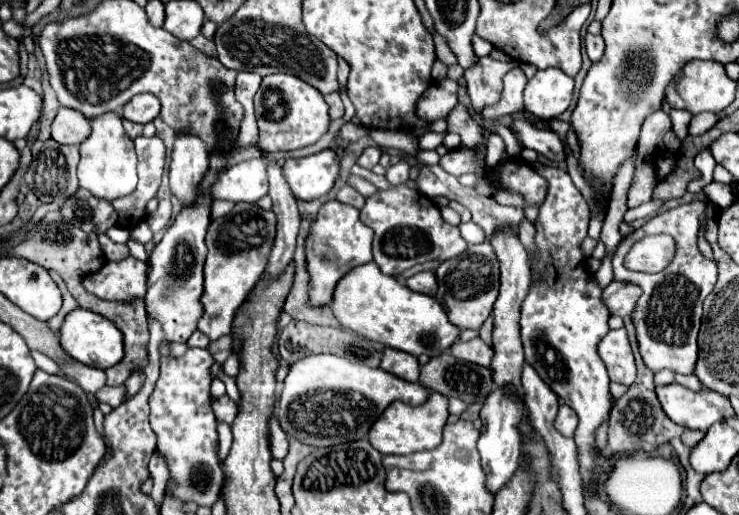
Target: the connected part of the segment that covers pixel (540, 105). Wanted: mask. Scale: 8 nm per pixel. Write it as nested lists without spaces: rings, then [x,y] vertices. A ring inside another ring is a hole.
[[[562,69],[536,71],[524,89],[524,107],[540,119],[554,119],[568,109],[572,89],[574,79]]]

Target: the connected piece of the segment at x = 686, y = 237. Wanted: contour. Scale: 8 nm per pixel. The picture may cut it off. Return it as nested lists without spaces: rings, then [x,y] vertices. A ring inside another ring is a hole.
[[[692,201],[692,203],[684,203],[676,209],[662,211],[658,215],[650,217],[632,235],[624,237],[612,257],[614,281],[632,283],[642,289],[636,309],[632,311],[632,323],[636,327],[636,339],[638,339],[638,349],[640,349],[642,361],[654,373],[660,369],[670,369],[674,373],[690,375],[696,365],[696,355],[698,355],[696,337],[698,337],[700,319],[702,319],[702,301],[712,293],[716,279],[718,279],[716,261],[706,259],[696,245],[704,211],[706,211],[706,203],[702,203],[702,201]],[[658,233],[672,235],[676,239],[676,245],[680,247],[680,255],[676,255],[676,259],[670,263],[670,267],[666,267],[660,273],[634,273],[634,271],[628,271],[626,267],[622,267],[624,255],[630,251],[630,247],[638,239],[642,239],[646,235],[658,235]]]

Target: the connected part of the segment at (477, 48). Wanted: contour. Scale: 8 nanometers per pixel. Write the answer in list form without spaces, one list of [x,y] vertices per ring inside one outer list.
[[[474,35],[472,47],[474,47],[474,53],[476,53],[478,57],[486,57],[486,55],[490,55],[490,51],[494,49],[494,45],[492,45],[492,43],[488,43],[486,39],[482,39],[480,35]]]

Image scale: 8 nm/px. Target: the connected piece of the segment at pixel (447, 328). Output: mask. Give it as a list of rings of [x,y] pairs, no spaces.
[[[372,261],[350,269],[336,283],[336,289],[334,289],[334,297],[332,297],[332,305],[330,307],[332,307],[336,319],[340,321],[342,327],[348,327],[354,333],[358,333],[358,335],[362,335],[362,337],[366,337],[370,341],[382,343],[382,345],[392,347],[392,349],[398,349],[398,351],[406,351],[410,355],[426,353],[428,357],[436,357],[436,355],[448,351],[448,347],[460,335],[460,329],[448,321],[444,307],[434,297],[428,297],[428,295],[420,295],[420,293],[410,291],[404,283],[396,281],[394,277],[384,275]]]

